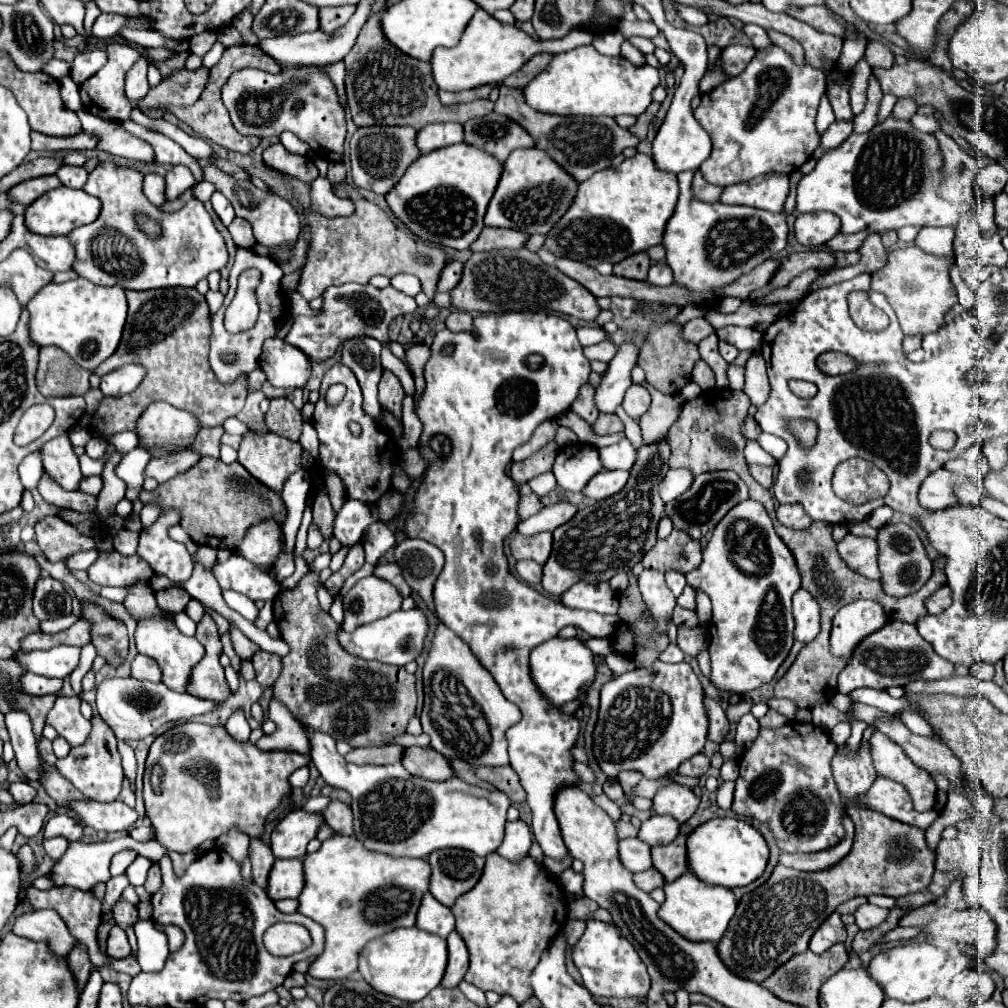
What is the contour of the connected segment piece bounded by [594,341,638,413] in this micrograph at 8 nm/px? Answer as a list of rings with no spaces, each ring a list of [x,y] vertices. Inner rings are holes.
[[[632,341],[622,343],[616,357],[610,361],[608,371],[594,395],[594,405],[600,413],[616,413],[626,389],[632,385],[630,371],[636,365],[636,361],[638,361],[638,347]]]

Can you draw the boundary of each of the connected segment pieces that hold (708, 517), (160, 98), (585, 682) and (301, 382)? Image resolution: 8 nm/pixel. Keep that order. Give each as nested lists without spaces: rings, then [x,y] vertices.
[[[714,471],[714,473],[700,473],[694,477],[694,483],[690,489],[676,501],[670,501],[664,505],[664,517],[672,519],[674,529],[680,529],[688,533],[692,539],[700,541],[704,535],[708,535],[718,521],[740,501],[748,499],[748,487],[740,477],[732,471]]]
[[[200,67],[196,71],[178,69],[172,75],[164,77],[150,93],[140,101],[140,109],[150,109],[156,105],[192,105],[208,79],[208,69]]]
[[[550,639],[530,653],[530,675],[540,695],[548,701],[550,707],[560,707],[566,701],[574,701],[582,691],[586,691],[596,675],[596,667],[592,663],[590,649],[584,647],[580,639]]]
[[[278,337],[264,341],[258,363],[274,387],[304,387],[312,369],[304,353]]]

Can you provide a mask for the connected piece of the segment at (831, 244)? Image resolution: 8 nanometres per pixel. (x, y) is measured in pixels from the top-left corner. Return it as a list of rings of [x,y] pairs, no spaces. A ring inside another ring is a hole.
[[[864,231],[864,233],[854,233],[854,235],[842,235],[842,233],[838,233],[836,237],[832,237],[832,239],[826,243],[826,247],[828,247],[832,253],[836,253],[836,251],[858,251],[858,247],[860,247],[860,243],[864,241],[866,235],[868,235],[868,231]]]

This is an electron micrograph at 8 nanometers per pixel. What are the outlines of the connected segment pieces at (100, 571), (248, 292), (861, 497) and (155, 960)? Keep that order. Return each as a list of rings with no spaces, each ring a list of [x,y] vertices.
[[[118,551],[114,553],[100,553],[98,561],[88,569],[90,581],[98,585],[114,585],[126,587],[136,579],[152,579],[154,571],[142,557],[132,555],[124,557]]]
[[[248,271],[248,273],[240,275],[236,297],[232,299],[230,307],[226,309],[226,329],[228,331],[242,331],[256,323],[258,305],[256,305],[254,289],[256,289],[260,277],[261,275],[258,275],[256,271]]]
[[[856,457],[846,459],[836,467],[832,488],[836,491],[836,496],[842,500],[861,505],[870,499],[884,497],[884,493],[888,493],[888,477],[870,461]]]
[[[140,919],[134,925],[138,937],[138,963],[144,973],[158,973],[164,969],[168,959],[168,939],[162,931],[154,929],[152,919]]]

